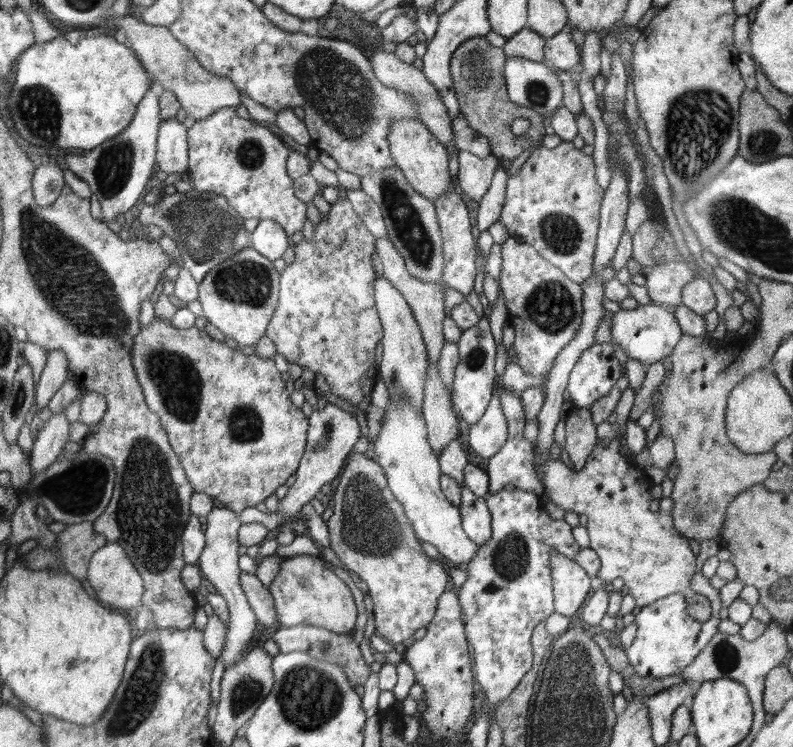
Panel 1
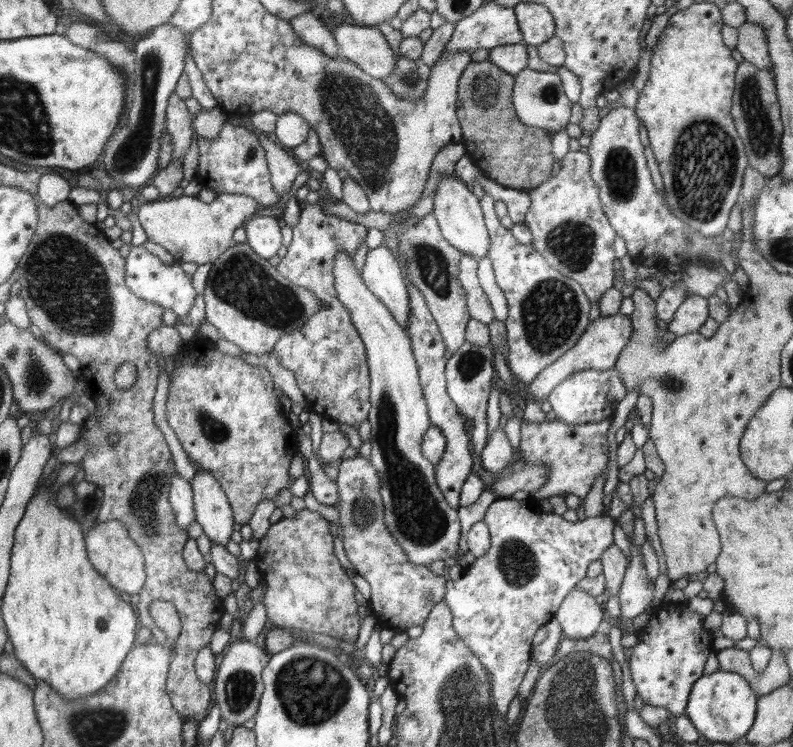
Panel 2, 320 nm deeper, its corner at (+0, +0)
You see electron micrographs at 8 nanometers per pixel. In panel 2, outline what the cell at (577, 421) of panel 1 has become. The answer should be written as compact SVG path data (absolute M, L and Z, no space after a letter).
M606 418L602 422L588 422L582 424L562 423L557 419L554 422L530 423L525 420L521 423L520 430L520 451L519 460L525 464L533 464L533 462L543 462L550 469L548 480L541 489L534 491L531 496L533 500L548 499L550 496L566 497L568 494L575 494L579 499L586 499L588 491L592 488L596 479L606 473L608 470L608 429L612 424L613 418Z

